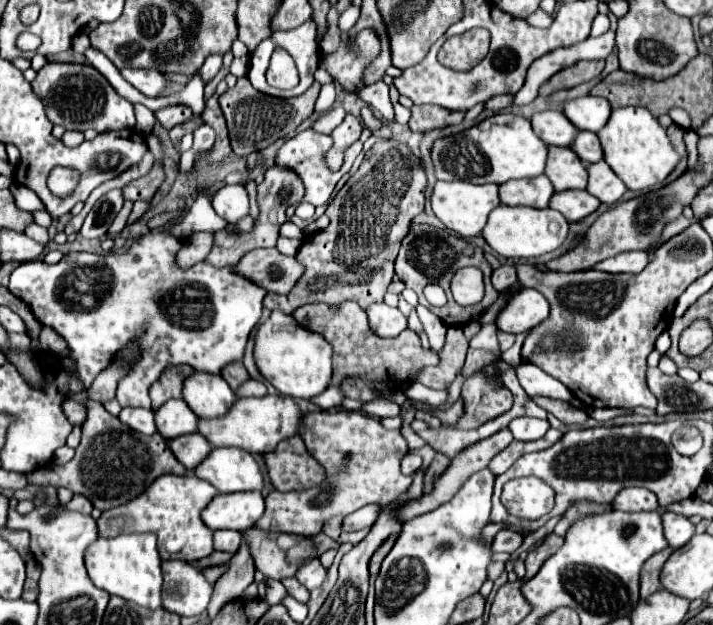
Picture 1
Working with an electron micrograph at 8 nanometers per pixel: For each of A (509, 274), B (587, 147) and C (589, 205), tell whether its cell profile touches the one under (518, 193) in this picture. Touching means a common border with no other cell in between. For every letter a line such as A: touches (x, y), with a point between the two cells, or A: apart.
A: apart
B: apart
C: touches (551, 198)

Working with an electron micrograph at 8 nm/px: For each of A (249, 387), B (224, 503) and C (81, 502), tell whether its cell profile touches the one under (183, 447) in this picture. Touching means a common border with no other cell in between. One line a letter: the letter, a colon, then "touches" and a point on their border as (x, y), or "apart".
A: apart
B: apart
C: apart

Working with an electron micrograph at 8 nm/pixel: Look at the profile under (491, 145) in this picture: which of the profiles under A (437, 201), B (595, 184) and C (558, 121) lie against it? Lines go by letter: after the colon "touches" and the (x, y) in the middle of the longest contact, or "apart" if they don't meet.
A: touches (468, 182)
B: apart
C: touches (536, 134)

